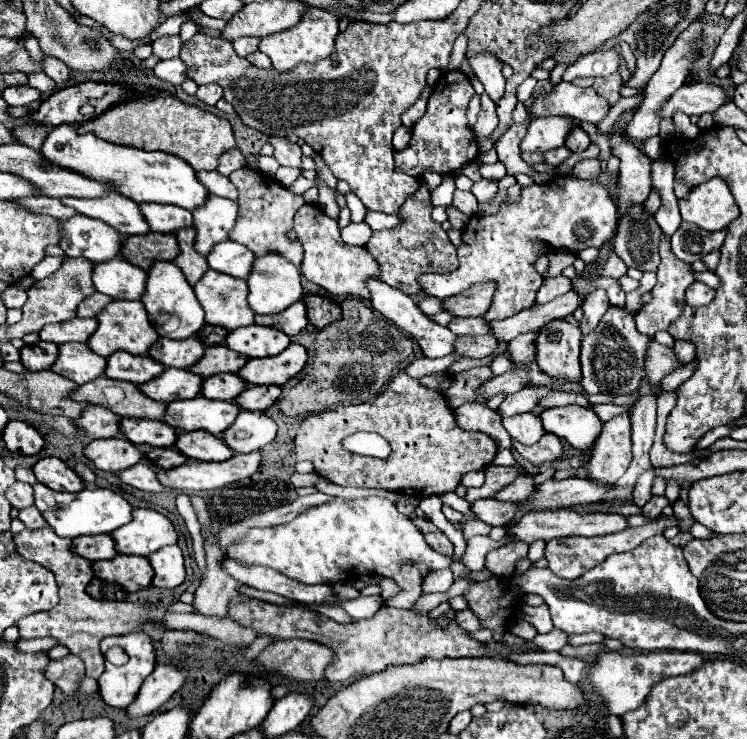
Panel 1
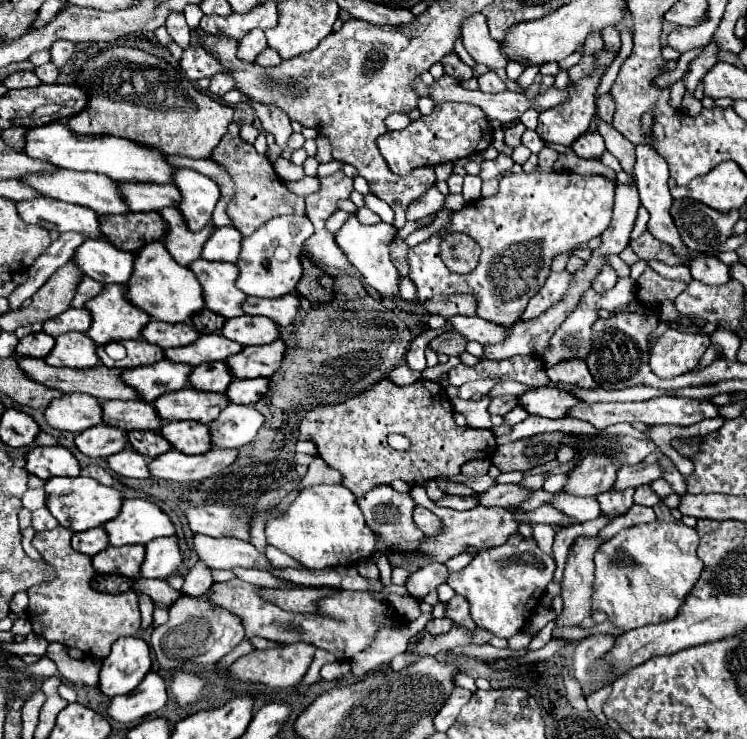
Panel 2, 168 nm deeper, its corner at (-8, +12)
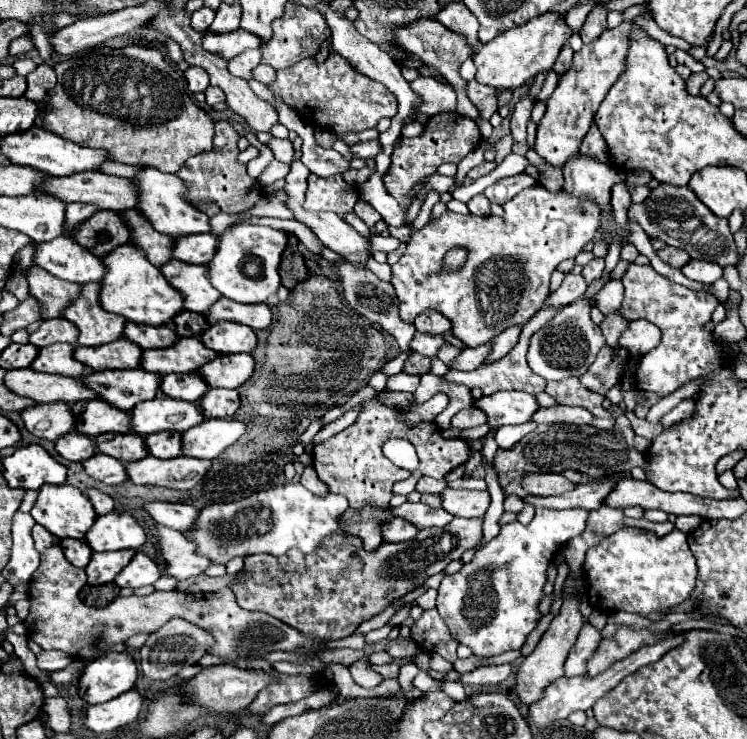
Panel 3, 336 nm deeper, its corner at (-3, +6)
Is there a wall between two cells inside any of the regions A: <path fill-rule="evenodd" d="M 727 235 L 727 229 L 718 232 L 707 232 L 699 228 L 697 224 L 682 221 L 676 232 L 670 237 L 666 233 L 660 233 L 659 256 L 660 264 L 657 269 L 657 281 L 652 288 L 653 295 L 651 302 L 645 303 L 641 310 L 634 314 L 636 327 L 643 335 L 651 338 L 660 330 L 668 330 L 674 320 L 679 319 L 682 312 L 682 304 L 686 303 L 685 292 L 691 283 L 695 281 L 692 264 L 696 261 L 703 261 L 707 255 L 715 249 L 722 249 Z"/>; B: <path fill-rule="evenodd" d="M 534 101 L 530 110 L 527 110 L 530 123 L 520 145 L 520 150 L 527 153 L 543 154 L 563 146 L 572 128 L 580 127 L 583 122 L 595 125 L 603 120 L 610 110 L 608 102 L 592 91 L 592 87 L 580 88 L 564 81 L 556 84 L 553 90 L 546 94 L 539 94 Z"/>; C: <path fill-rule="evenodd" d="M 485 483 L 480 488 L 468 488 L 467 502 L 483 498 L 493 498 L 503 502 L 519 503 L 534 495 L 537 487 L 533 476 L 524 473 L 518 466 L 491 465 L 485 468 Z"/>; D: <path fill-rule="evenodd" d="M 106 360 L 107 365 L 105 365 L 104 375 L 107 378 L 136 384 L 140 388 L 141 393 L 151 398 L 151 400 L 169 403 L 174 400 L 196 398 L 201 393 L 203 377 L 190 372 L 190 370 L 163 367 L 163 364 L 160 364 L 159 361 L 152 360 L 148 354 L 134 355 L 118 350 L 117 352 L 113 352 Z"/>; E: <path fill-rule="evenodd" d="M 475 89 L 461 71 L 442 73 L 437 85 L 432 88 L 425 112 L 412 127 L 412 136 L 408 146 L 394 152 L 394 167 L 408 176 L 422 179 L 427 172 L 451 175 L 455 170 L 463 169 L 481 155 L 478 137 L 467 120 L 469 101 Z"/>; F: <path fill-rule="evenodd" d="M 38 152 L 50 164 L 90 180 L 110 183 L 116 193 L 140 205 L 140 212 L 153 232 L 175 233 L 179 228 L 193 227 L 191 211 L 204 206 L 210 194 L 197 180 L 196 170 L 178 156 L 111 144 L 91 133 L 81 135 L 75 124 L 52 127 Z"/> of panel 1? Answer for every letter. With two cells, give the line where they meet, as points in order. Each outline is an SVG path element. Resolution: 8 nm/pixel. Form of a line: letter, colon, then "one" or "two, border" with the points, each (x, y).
A: two, border (670, 237), (672, 253), (682, 261), (687, 261), (691, 264)
B: two, border (530, 119), (559, 115), (569, 116), (580, 122)
C: two, border (521, 470), (506, 486), (491, 496)
D: two, border (164, 367), (152, 379), (138, 385)
E: one
F: two, border (139, 204), (141, 202), (171, 203), (185, 207), (190, 211)

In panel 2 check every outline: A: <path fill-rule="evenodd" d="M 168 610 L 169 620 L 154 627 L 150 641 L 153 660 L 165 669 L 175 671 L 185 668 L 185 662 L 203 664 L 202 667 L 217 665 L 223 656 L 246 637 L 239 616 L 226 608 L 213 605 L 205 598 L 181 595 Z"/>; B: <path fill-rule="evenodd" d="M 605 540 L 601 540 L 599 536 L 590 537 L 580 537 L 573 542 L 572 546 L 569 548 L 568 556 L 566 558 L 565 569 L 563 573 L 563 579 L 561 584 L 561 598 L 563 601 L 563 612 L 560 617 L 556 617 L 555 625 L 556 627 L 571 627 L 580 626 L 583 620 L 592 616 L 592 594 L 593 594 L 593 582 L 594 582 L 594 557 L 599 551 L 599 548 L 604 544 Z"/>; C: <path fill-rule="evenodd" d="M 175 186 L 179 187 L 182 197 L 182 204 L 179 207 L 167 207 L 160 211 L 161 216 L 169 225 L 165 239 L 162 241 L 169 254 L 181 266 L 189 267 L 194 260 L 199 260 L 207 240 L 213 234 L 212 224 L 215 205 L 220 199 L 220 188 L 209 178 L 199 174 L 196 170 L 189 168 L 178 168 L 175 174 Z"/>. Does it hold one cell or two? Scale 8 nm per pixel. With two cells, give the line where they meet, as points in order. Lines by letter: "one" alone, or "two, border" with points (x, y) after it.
A: one
B: one
C: two, border (179, 207), (186, 225), (192, 231), (199, 231), (211, 225)

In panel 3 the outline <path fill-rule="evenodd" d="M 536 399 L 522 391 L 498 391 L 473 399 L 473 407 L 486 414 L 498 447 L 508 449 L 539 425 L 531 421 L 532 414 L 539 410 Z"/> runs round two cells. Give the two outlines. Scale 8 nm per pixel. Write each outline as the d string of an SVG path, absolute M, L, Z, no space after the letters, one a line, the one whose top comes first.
M498 391L473 399L473 407L486 414L490 430L496 431L505 425L529 422L532 414L539 410L535 395L522 391Z
M530 420L525 424L501 426L501 428L495 431L495 442L499 448L508 449L514 446L514 444L517 444L526 434L535 430L538 425Z

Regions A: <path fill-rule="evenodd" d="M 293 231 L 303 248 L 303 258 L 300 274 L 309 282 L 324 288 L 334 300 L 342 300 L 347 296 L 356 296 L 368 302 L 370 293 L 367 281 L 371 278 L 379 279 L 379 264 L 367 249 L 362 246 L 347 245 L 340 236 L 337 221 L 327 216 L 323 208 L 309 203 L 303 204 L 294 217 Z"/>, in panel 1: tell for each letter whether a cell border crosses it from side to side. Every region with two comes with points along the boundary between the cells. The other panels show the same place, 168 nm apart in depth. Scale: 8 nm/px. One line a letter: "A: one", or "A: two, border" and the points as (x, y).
A: one

